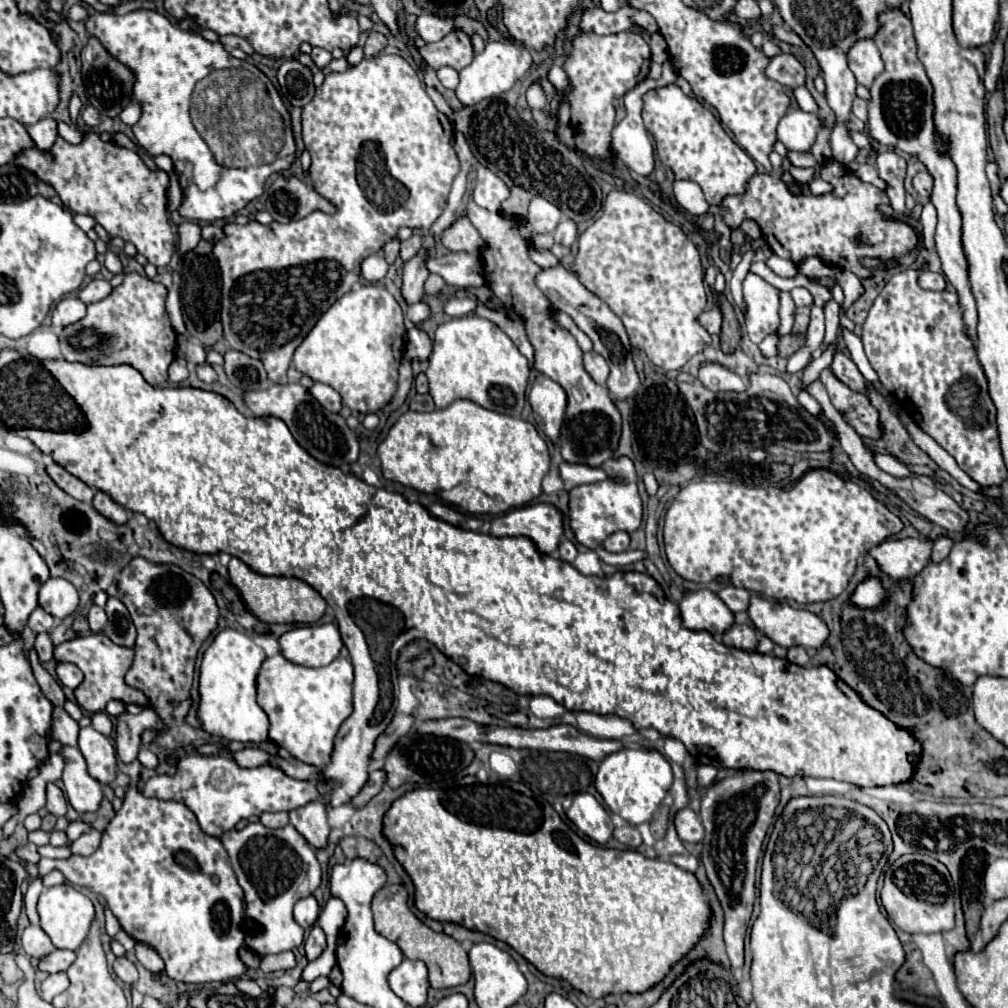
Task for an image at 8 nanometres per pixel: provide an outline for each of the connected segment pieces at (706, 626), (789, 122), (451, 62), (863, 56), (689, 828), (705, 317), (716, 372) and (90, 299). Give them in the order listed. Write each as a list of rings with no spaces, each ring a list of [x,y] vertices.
[[[709,589],[685,593],[679,603],[679,609],[687,629],[709,631],[717,641],[721,641],[721,635],[733,625],[733,613]]]
[[[793,107],[781,117],[777,125],[777,139],[791,151],[809,151],[817,131],[819,117],[815,113]]]
[[[455,29],[455,33],[449,33],[437,43],[427,43],[419,49],[419,53],[431,69],[449,65],[455,71],[461,71],[473,61],[471,39],[461,29]]]
[[[859,39],[849,51],[847,51],[847,63],[853,71],[857,83],[869,87],[871,81],[883,71],[883,61],[879,57],[879,51],[873,43],[873,39]]]
[[[689,807],[679,809],[673,817],[673,823],[675,823],[679,839],[689,841],[689,843],[697,843],[703,839],[703,825]]]
[[[719,309],[703,311],[697,321],[699,321],[709,333],[719,333],[719,331],[721,331],[721,311],[719,311]]]
[[[701,363],[699,381],[711,391],[745,391],[747,383],[727,367],[719,363]]]
[[[91,279],[83,289],[79,289],[79,299],[83,301],[83,303],[95,303],[95,301],[101,301],[101,299],[105,299],[109,293],[111,293],[111,285],[109,285],[109,281],[105,281],[105,279]]]

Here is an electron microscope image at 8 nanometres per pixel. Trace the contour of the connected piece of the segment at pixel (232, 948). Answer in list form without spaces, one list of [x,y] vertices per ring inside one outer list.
[[[137,785],[127,789],[121,809],[115,813],[99,849],[91,857],[73,855],[71,859],[41,859],[37,863],[39,877],[51,869],[59,869],[65,879],[77,887],[87,887],[93,893],[107,899],[113,915],[119,919],[121,929],[137,943],[153,947],[165,961],[165,973],[179,983],[227,983],[247,973],[247,965],[239,959],[239,947],[245,943],[243,919],[243,891],[229,865],[229,855],[223,843],[211,835],[205,835],[197,823],[197,817],[185,803],[173,803],[163,799],[149,799],[141,795]]]

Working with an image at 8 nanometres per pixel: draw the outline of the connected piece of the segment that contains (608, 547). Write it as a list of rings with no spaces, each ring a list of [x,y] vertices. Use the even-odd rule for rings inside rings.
[[[617,531],[613,535],[609,535],[603,543],[603,549],[605,551],[611,551],[611,553],[619,553],[619,551],[627,551],[629,549],[629,535],[625,531]]]

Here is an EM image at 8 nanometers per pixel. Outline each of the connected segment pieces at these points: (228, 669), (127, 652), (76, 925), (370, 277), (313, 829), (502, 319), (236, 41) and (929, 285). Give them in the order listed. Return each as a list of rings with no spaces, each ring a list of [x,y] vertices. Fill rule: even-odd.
[[[223,629],[203,655],[199,675],[199,719],[201,727],[227,741],[261,743],[267,741],[269,717],[257,705],[257,671],[265,661],[265,653],[253,639],[237,629]]]
[[[93,633],[87,637],[77,637],[77,639],[61,643],[59,647],[55,647],[55,661],[73,663],[83,671],[85,679],[73,693],[75,693],[77,705],[83,707],[87,713],[105,711],[109,701],[121,701],[125,705],[135,703],[141,707],[149,705],[149,699],[143,691],[127,687],[123,681],[125,669],[131,667],[131,661],[133,661],[133,647],[121,647],[121,645],[113,643],[105,633]]]
[[[69,883],[51,887],[51,889],[43,889],[43,893],[39,895],[37,913],[41,917],[41,927],[51,937],[53,945],[57,949],[69,949],[69,951],[75,951],[83,943],[83,939],[87,937],[89,927],[95,919],[93,901],[79,889],[73,889],[73,885],[69,885]]]
[[[371,255],[371,257],[367,257],[367,259],[363,261],[363,265],[361,265],[361,275],[363,275],[367,281],[377,283],[377,281],[381,281],[381,279],[387,275],[387,269],[389,269],[389,265],[387,265],[387,261],[385,261],[383,257]]]
[[[311,801],[305,807],[293,809],[291,825],[303,835],[303,839],[313,849],[325,849],[329,837],[329,823],[327,823],[327,809],[321,801]]]
[[[477,307],[475,311],[479,317],[485,317],[485,319],[491,319],[493,323],[497,323],[509,337],[511,341],[519,347],[519,351],[527,357],[529,361],[530,369],[533,369],[535,355],[533,355],[533,345],[529,343],[527,335],[525,335],[525,327],[523,327],[523,321],[519,317],[511,319],[505,311],[491,311],[491,309],[485,309],[485,307]]]
[[[225,35],[225,37],[221,37],[221,43],[227,45],[227,47],[239,47],[239,49],[243,49],[249,57],[255,53],[253,47],[251,47],[243,37],[237,37],[237,35]]]
[[[925,271],[919,277],[919,285],[927,291],[945,291],[945,277],[941,277],[941,273]]]

